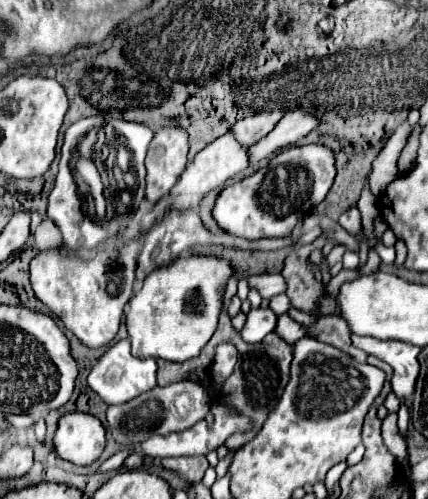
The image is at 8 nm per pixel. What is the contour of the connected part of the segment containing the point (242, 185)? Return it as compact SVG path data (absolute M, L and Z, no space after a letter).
M304 145L304 147L290 147L278 153L274 159L268 161L266 167L260 167L254 175L232 183L220 191L216 203L212 207L212 217L220 229L228 235L242 237L242 239L264 239L264 237L288 237L298 221L302 221L320 201L324 201L326 193L332 187L336 175L334 167L334 153L330 147L324 145Z

